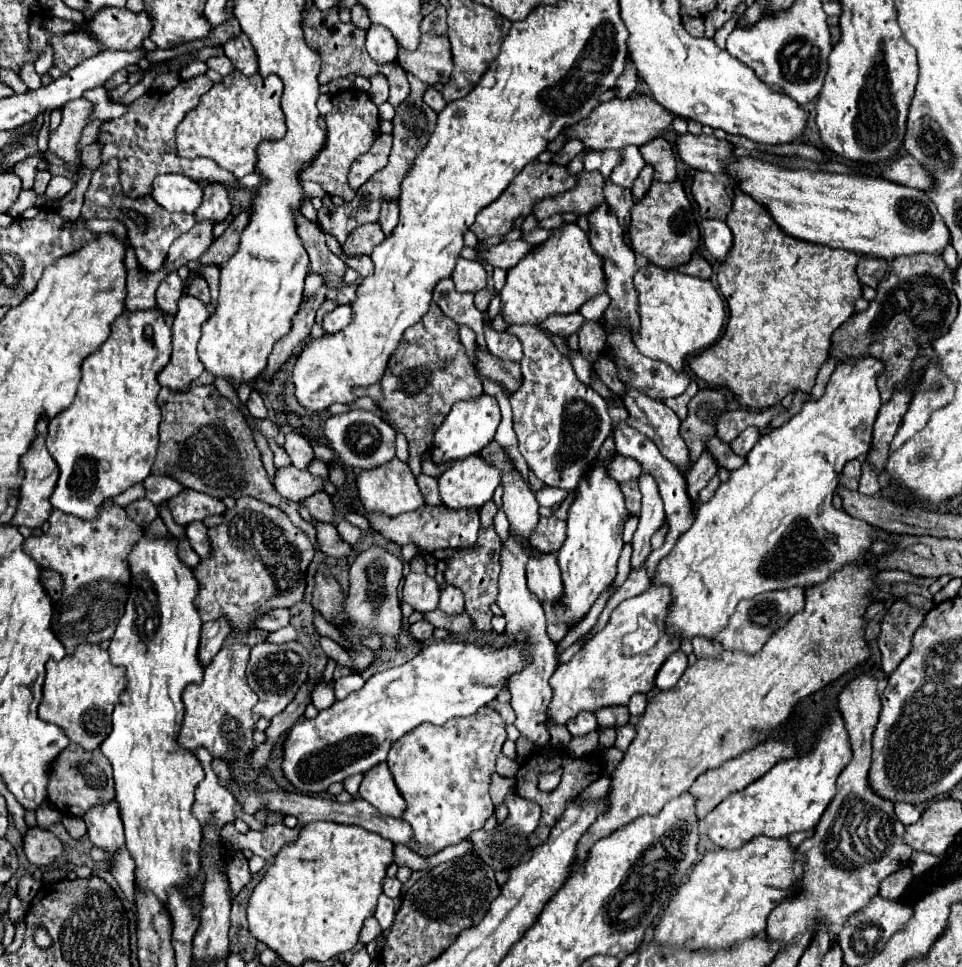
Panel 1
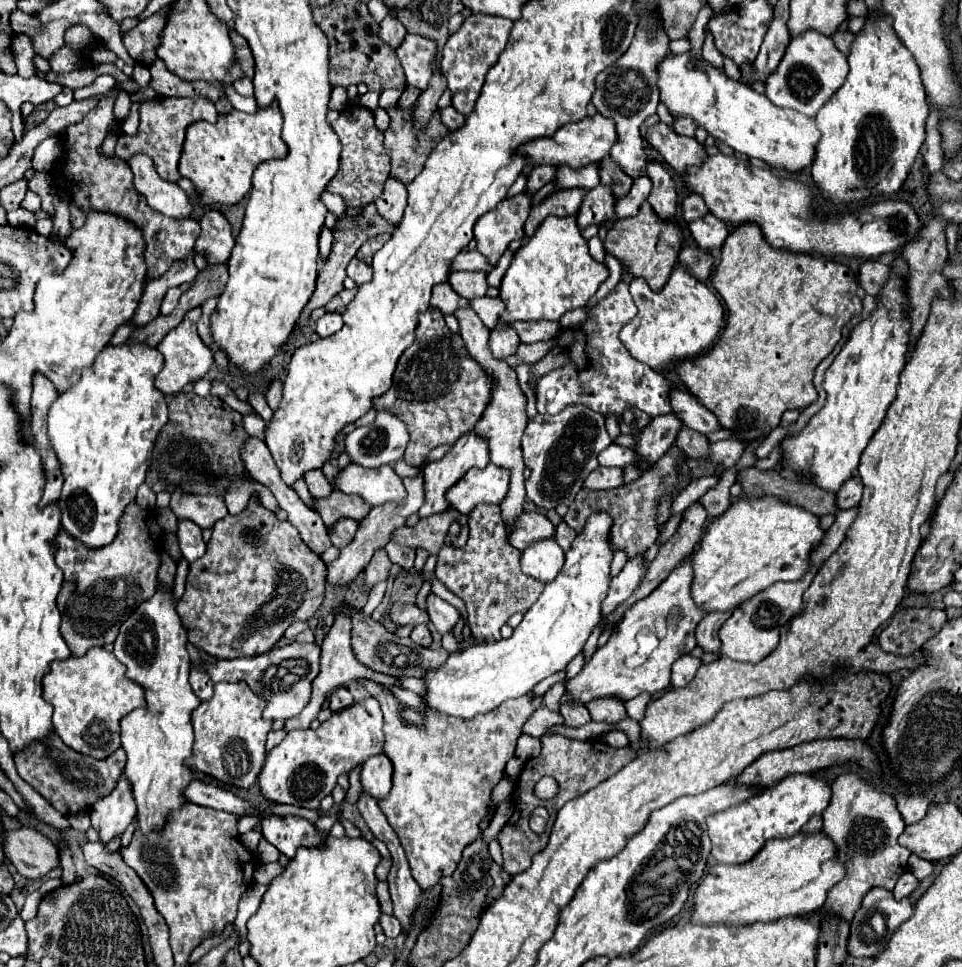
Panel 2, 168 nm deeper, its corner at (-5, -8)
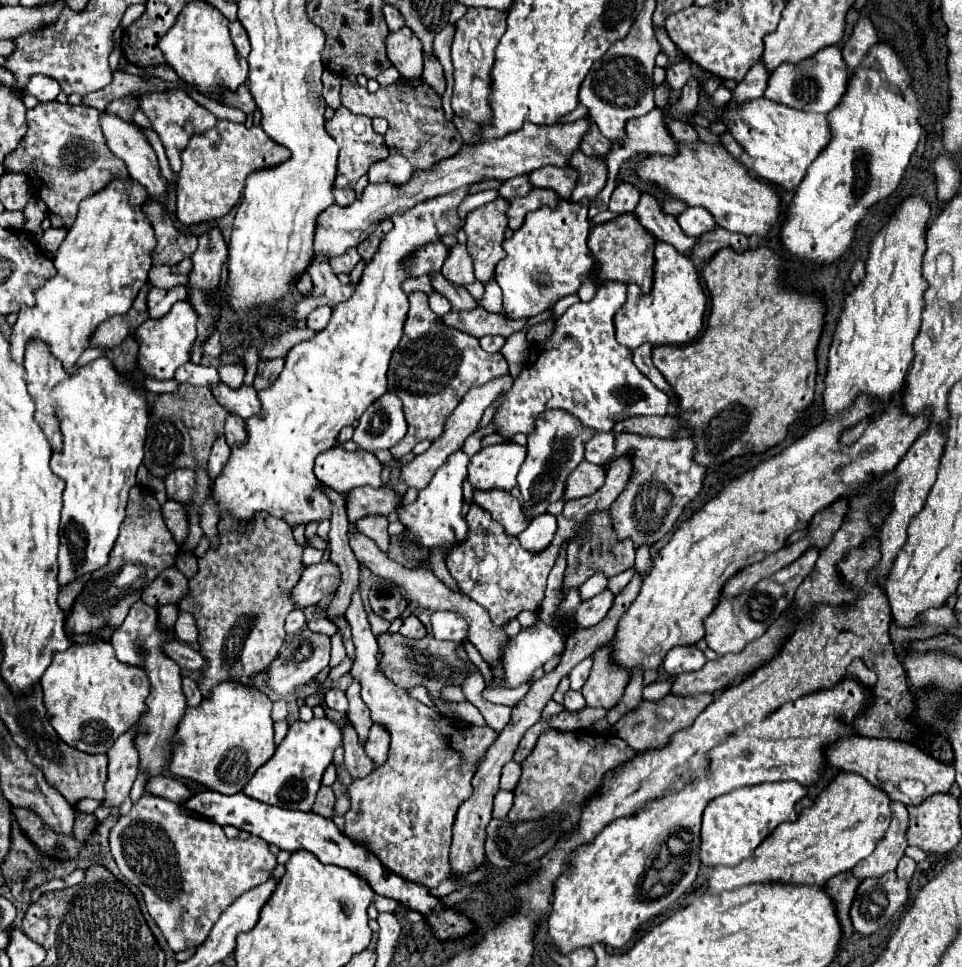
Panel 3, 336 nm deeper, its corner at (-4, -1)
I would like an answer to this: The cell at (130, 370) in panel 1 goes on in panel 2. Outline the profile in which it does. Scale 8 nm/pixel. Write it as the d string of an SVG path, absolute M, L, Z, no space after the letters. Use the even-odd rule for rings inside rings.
M125 342L117 346L109 344L101 350L95 364L83 372L81 382L77 382L73 388L69 388L69 392L61 394L51 404L47 434L65 478L61 498L57 502L61 508L61 526L89 548L105 546L115 538L117 522L125 506L135 500L137 488L145 482L155 438L169 420L165 396L153 384L163 366L165 356L145 342Z

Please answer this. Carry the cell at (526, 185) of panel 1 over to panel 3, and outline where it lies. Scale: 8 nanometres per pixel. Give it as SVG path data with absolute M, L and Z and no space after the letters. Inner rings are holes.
M498 197L466 217L466 247L474 261L474 275L480 283L488 283L490 279L494 279L496 263L504 257L502 241L508 229L506 207L508 201Z

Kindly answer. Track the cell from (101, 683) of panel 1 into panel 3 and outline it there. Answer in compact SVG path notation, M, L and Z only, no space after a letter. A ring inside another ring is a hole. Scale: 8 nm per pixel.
M108 641L98 643L72 643L70 649L62 653L54 653L50 667L44 671L40 679L44 691L44 707L50 725L56 729L58 737L84 753L106 753L112 743L128 731L132 725L138 723L140 715L146 709L144 699L150 693L150 681L142 667L126 665L116 659L116 653Z

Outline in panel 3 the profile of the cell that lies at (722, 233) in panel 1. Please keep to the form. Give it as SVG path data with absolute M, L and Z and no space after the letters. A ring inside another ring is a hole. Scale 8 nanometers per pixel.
M688 207L684 213L676 217L676 221L682 227L682 231L688 233L690 237L700 237L708 229L716 227L716 223L712 221L712 215L700 207Z

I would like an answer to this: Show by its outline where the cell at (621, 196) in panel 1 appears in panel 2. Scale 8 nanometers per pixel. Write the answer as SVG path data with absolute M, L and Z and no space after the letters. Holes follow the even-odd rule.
M607 156L605 160L599 162L601 164L601 184L609 186L615 194L615 198L623 198L629 194L633 178L625 176L625 172L621 172L621 168L617 168L617 164L613 164L611 156Z

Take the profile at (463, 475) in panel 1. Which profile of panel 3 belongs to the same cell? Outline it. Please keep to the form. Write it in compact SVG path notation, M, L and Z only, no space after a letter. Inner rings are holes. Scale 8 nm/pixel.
M514 441L480 449L468 463L468 481L474 489L504 489L516 487L516 475L526 459L526 447Z

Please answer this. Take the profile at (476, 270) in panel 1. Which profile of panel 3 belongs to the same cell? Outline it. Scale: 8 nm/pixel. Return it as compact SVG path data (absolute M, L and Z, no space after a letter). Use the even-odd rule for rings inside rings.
M456 243L450 247L450 253L442 265L442 275L454 283L454 285L468 285L474 283L474 269L472 269L472 259L466 251L466 245Z

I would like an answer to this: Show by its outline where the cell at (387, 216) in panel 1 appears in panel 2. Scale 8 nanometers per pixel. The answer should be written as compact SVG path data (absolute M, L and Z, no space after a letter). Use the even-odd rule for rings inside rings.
M389 178L385 188L383 188L383 196L375 204L377 204L379 214L387 222L397 226L401 222L405 206L407 206L407 190L405 190L405 186L401 186L401 182L395 182L395 180Z

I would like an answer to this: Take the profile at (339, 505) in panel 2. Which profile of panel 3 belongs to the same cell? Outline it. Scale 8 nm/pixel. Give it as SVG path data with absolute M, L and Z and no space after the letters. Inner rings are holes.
M382 485L378 489L374 487L358 487L348 493L348 519L350 523L356 523L360 517L368 513L380 513L390 515L398 505L402 505L400 495L390 489L388 485Z

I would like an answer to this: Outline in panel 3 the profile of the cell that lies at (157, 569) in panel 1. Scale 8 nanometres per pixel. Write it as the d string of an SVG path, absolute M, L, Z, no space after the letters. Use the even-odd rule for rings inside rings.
M136 601L130 611L128 617L124 619L122 627L118 627L114 631L112 637L112 647L116 651L116 657L128 665L136 665L148 671L148 679L150 679L150 695L146 699L146 713L140 717L140 723L148 729L148 735L138 735L136 737L136 747L140 753L140 769L146 771L150 777L152 775L162 775L162 767L168 763L166 755L172 753L172 741L174 741L174 733L176 727L184 715L186 709L186 701L184 701L184 693L182 693L182 679L180 679L180 667L176 663L172 663L170 659L164 657L160 643L174 639L172 631L160 631L158 629L158 613L156 607L146 605L144 601Z

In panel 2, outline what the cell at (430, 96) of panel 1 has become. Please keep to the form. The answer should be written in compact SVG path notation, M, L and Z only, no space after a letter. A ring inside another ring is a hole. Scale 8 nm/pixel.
M447 106L447 108L441 108L439 110L439 114L441 114L441 122L449 128L449 130L455 130L457 126L461 126L463 122L465 122L465 116L463 114L459 114L455 108L451 108L451 106Z

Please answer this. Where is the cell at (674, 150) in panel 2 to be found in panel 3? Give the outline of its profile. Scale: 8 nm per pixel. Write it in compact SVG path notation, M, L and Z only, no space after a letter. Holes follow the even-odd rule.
M654 109L652 113L644 115L644 117L636 117L636 119L630 119L626 123L626 133L620 141L612 141L612 149L608 151L608 157L606 157L606 167L608 169L607 182L604 189L597 195L596 199L591 202L588 217L592 219L594 216L605 209L607 209L610 197L616 188L616 175L618 175L618 169L624 161L632 159L634 155L638 153L660 153L660 155L672 155L676 153L676 141L674 137L670 135L670 131L666 129L664 125L664 113L662 109Z

